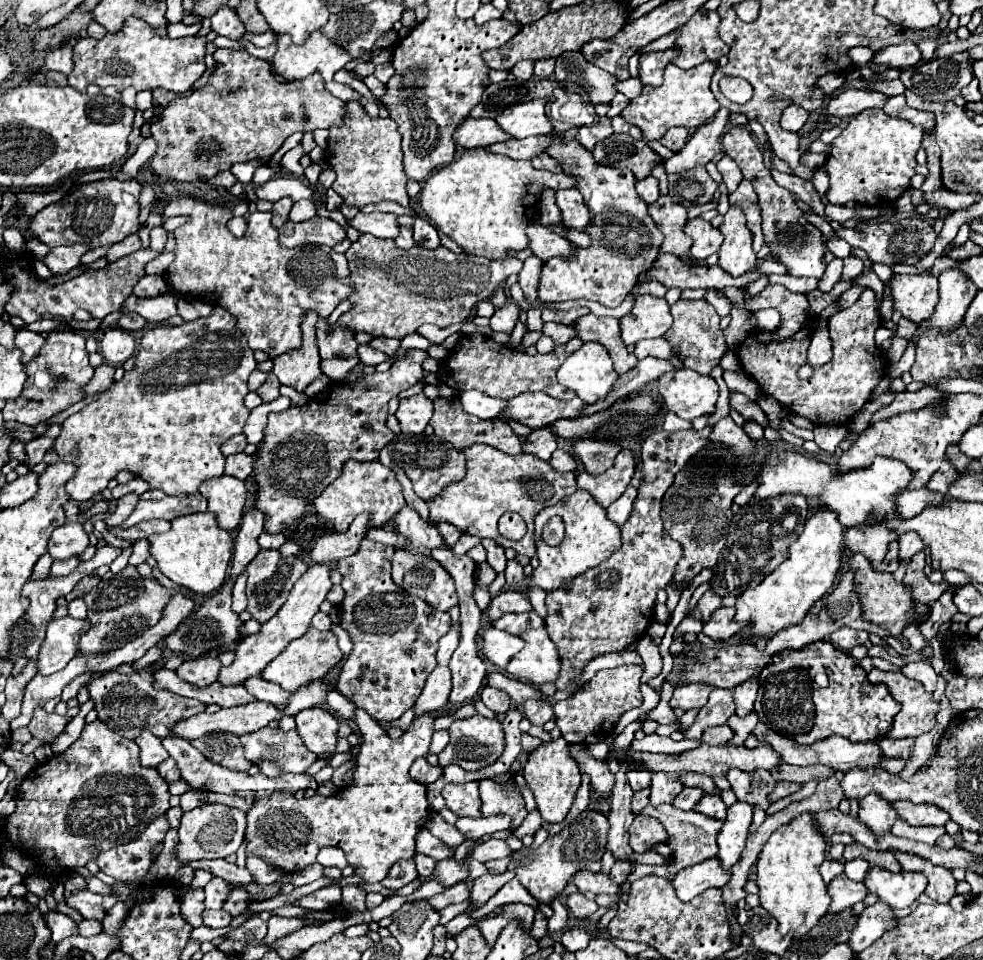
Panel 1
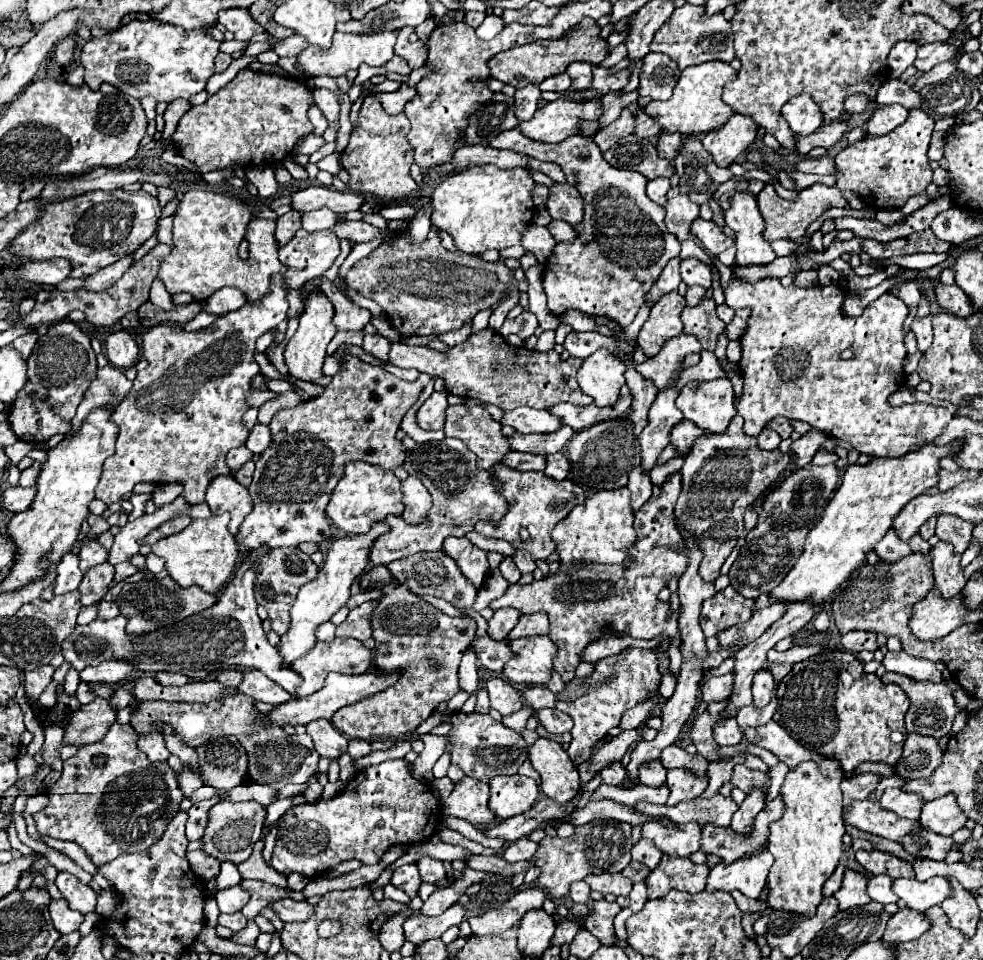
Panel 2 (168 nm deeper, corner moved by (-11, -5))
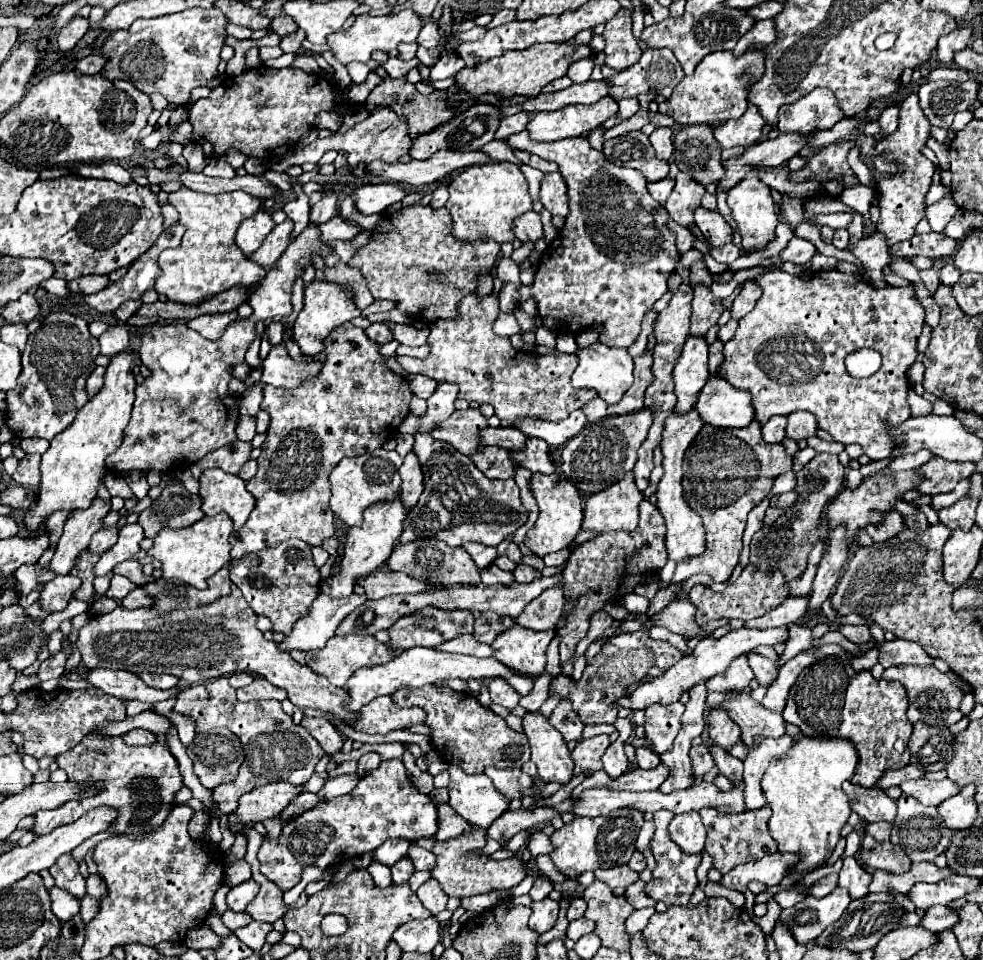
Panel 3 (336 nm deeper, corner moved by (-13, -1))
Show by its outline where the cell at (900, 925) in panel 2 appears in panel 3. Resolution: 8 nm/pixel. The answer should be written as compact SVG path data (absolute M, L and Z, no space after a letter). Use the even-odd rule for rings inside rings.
M933 906L925 912L921 926L931 932L943 932L943 930L951 930L957 922L959 916L953 910L949 910L947 906Z

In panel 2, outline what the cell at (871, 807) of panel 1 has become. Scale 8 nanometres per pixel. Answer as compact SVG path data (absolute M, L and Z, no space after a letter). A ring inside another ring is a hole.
M887 788L881 796L881 808L895 812L901 818L909 818L909 820L917 820L919 812L921 812L921 804L923 800L919 800L913 794L905 794L899 788Z

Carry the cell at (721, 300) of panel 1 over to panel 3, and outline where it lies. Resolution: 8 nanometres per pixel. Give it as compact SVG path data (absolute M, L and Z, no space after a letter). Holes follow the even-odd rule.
M749 278L749 282L745 282L745 288L735 296L735 302L733 302L733 308L731 308L731 316L735 320L739 320L747 312L751 312L751 308L757 304L757 300L761 296L761 288L753 280L755 278Z

